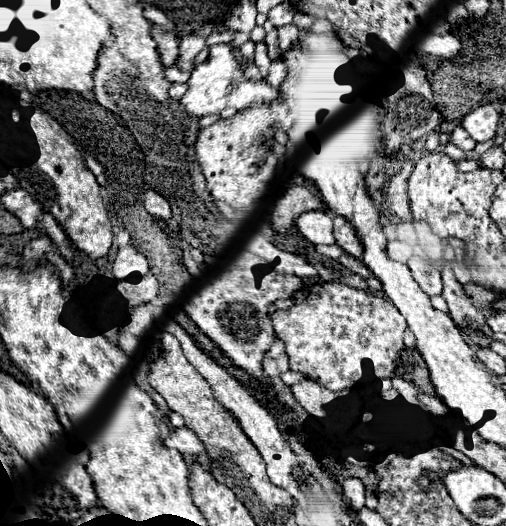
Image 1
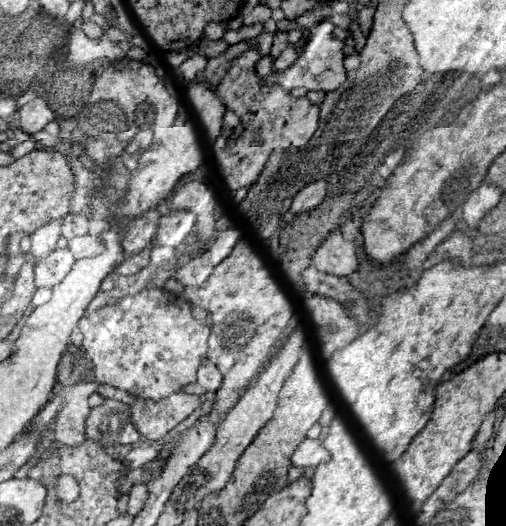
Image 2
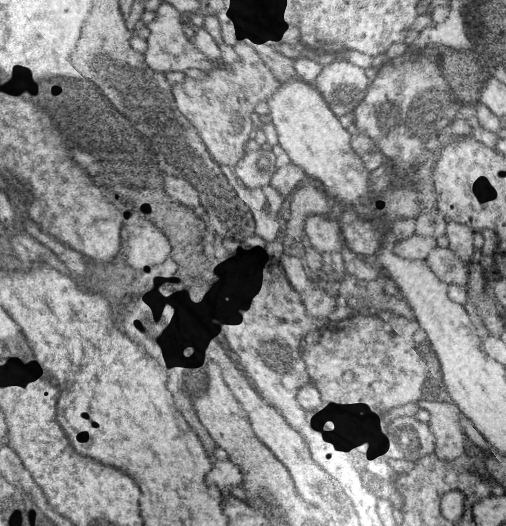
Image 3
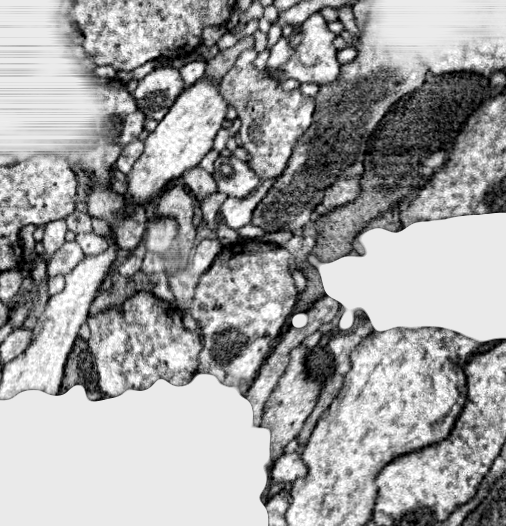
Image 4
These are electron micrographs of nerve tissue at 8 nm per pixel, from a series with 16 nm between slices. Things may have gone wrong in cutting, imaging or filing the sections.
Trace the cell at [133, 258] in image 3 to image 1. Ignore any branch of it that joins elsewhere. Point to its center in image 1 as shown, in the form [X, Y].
[129, 262]

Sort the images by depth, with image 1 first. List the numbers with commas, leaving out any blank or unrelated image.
1, 2, 3, 4

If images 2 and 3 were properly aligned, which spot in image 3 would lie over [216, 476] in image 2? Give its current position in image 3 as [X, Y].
[311, 488]

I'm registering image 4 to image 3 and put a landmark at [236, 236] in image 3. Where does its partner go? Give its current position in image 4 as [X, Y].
[275, 228]

